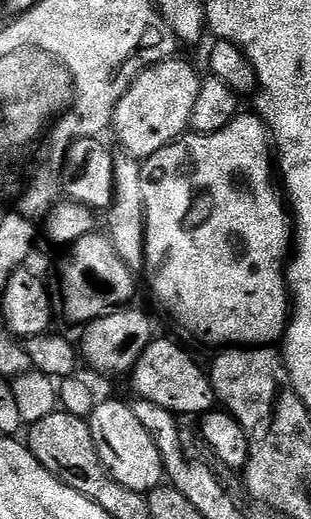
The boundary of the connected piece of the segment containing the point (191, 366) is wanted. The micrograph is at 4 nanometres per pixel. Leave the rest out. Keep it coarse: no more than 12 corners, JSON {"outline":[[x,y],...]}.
{"outline":[[154,337],[133,394],[178,416],[214,409],[213,381],[183,347]]}

